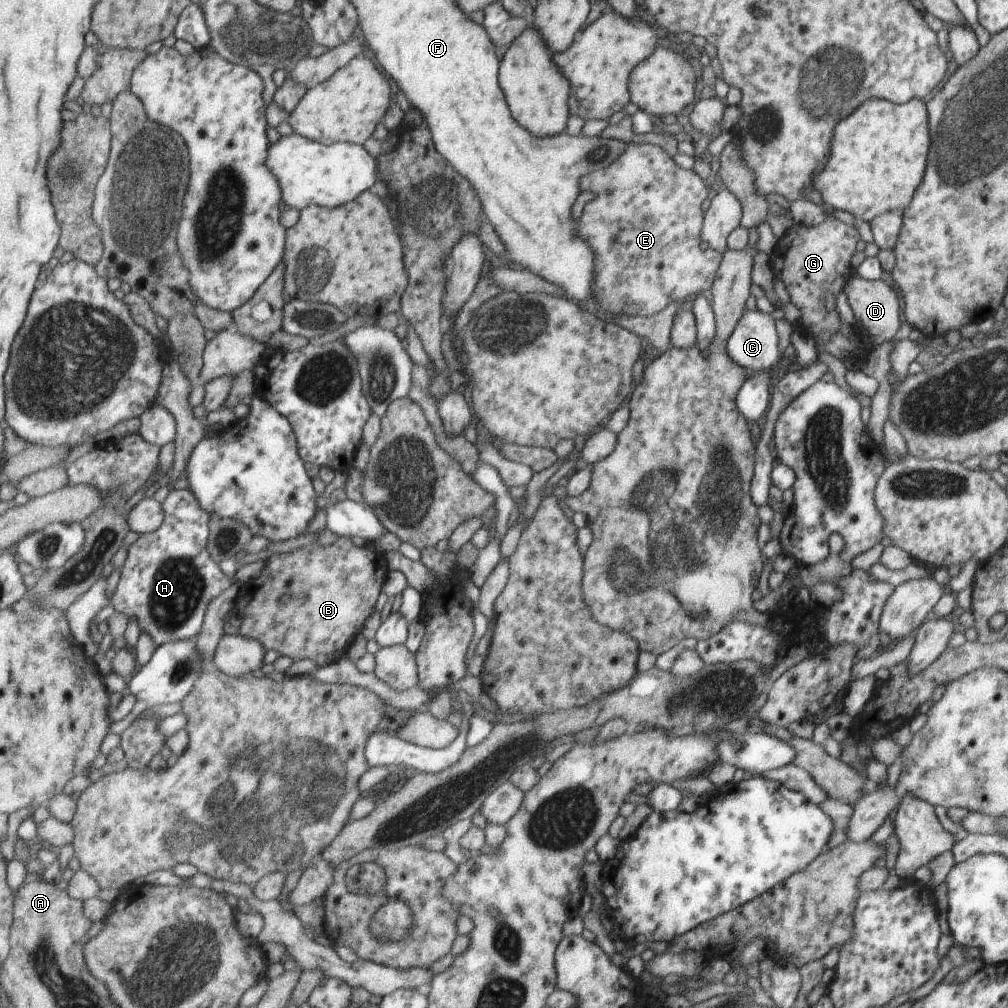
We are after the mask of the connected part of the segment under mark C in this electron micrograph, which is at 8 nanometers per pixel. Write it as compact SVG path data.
M754 308L744 310L740 320L741 326L733 329L726 340L726 354L742 369L761 371L761 368L771 368L781 356L774 319L769 313Z

